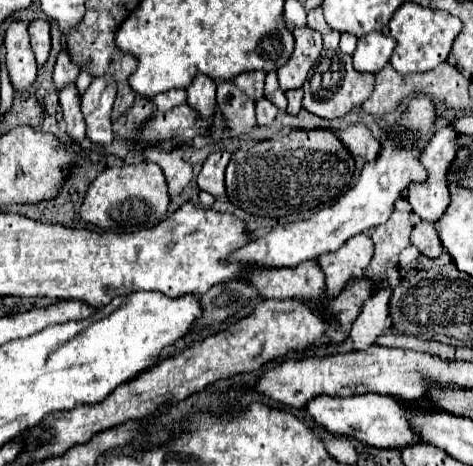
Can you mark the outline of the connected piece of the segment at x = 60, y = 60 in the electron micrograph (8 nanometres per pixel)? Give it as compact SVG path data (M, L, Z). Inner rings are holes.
M61 49L61 53L57 55L57 63L55 63L55 71L53 71L53 81L57 89L63 89L67 83L75 83L79 75L79 67L73 65L73 61L69 59L67 49Z

